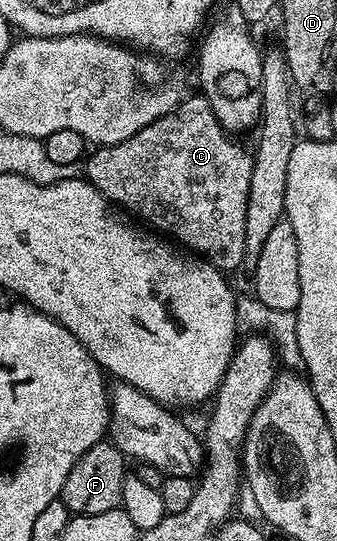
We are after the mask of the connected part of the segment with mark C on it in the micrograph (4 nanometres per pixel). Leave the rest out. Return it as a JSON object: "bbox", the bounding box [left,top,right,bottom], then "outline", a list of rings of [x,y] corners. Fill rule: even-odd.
{"bbox":[82,96,252,271],"outline":[[[185,96],[174,107],[174,111],[162,115],[162,119],[154,119],[154,123],[142,127],[138,135],[130,135],[130,139],[122,143],[92,151],[96,153],[89,152],[86,157],[88,166],[85,169],[83,166],[82,173],[113,205],[129,214],[137,213],[132,215],[147,223],[153,230],[167,235],[185,250],[203,257],[216,269],[229,271],[228,269],[244,265],[246,199],[250,191],[252,153],[249,146],[247,149],[240,139],[224,129],[222,123],[218,123],[204,96],[195,96]]]}

